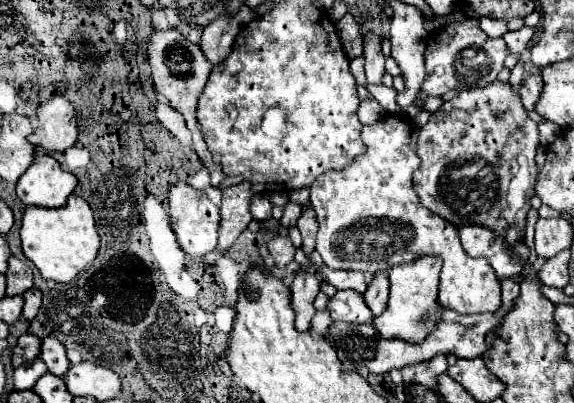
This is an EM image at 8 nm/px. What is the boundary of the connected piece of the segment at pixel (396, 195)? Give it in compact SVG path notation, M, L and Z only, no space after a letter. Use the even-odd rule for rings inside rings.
M386 114L362 128L366 154L340 172L326 172L312 182L310 204L320 224L316 250L332 270L360 270L374 276L380 270L414 262L422 256L442 258L438 302L458 314L496 312L502 306L500 280L486 258L472 258L460 244L454 224L424 208L412 190L412 174L420 166L416 134L420 128L402 114Z

